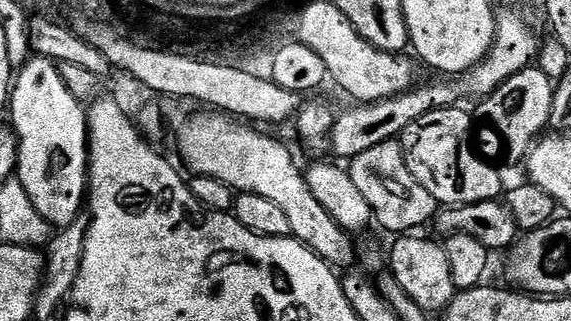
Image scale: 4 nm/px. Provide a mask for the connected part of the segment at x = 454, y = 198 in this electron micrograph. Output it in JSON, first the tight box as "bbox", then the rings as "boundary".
{"bbox":[399,105,506,205],"boundary":[[[461,105],[440,107],[431,113],[423,113],[423,117],[411,121],[399,137],[411,173],[428,187],[441,205],[497,201],[506,190],[500,173],[473,152],[473,119],[463,108]]]}

